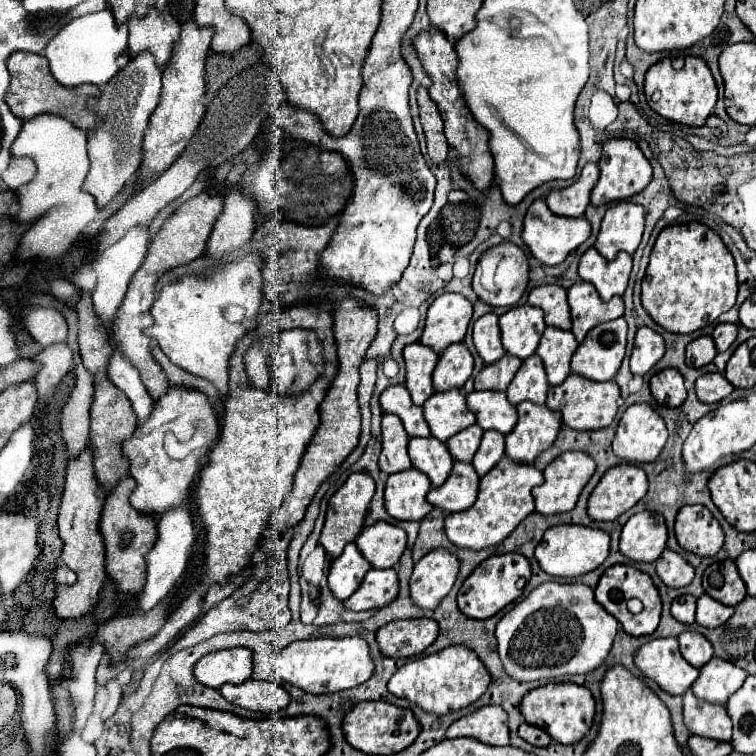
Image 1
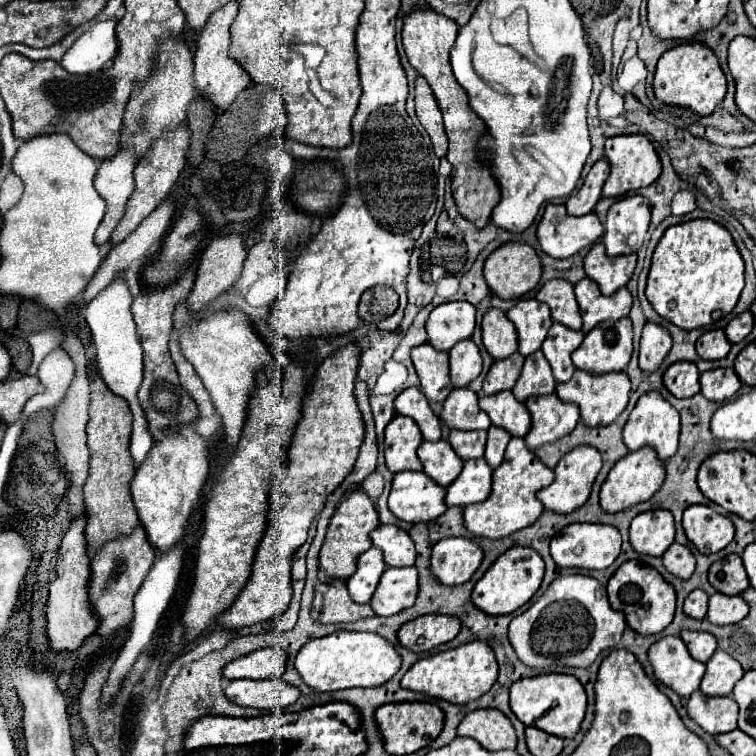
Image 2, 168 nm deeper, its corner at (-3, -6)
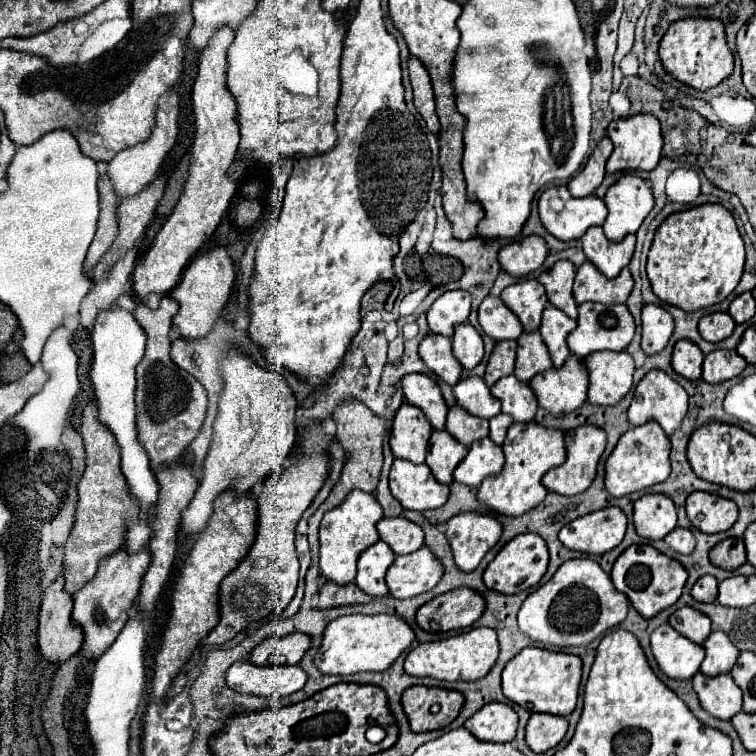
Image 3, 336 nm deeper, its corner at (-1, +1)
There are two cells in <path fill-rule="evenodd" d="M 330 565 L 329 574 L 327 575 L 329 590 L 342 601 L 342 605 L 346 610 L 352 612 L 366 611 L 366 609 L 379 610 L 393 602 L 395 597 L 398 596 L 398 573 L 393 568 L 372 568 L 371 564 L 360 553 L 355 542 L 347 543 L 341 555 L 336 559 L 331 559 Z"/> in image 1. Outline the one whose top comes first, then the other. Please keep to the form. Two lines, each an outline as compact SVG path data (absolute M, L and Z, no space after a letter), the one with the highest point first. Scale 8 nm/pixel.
M355 542L347 543L341 555L331 559L330 565L327 584L331 593L342 602L353 595L372 568Z
M371 568L365 574L361 585L351 597L342 602L346 610L352 612L366 611L366 609L379 610L394 601L398 596L398 573L393 568Z

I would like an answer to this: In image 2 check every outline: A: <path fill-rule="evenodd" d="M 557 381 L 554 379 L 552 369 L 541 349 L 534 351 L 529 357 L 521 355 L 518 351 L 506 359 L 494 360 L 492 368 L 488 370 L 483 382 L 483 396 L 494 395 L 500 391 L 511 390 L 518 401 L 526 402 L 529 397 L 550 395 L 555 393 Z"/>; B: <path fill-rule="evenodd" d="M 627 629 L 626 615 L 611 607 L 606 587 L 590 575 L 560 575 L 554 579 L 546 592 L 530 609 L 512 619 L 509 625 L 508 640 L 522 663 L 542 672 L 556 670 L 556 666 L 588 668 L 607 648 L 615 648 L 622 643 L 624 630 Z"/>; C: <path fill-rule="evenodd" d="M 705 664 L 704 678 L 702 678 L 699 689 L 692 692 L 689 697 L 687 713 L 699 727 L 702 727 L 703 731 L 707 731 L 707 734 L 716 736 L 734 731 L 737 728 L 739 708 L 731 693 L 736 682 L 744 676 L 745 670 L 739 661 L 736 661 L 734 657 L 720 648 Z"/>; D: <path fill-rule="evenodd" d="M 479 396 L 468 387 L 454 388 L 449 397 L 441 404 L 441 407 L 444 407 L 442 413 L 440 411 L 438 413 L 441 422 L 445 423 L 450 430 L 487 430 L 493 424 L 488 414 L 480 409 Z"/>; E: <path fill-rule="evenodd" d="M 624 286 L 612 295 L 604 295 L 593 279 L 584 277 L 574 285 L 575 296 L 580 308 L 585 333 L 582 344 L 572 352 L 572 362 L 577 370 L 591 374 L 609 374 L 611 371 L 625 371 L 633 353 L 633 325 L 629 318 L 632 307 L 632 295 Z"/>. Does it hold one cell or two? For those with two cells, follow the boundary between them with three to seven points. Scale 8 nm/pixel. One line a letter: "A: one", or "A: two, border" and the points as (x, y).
A: two, border (525, 358), (519, 375), (510, 389)
B: one
C: two, border (699, 689), (708, 695), (730, 695)
D: one
E: two, border (628, 316), (601, 320), (585, 333)

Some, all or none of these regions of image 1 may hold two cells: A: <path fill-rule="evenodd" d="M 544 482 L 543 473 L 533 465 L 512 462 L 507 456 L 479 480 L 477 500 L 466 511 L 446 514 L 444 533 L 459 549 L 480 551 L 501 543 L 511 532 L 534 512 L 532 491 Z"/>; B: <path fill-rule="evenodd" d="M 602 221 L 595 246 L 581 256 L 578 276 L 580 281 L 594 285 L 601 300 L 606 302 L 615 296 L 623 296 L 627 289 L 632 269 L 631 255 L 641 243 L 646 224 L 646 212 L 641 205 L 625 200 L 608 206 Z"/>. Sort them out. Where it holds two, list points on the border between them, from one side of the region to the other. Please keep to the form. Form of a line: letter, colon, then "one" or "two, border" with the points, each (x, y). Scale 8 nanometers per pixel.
A: one
B: two, border (594, 247), (601, 255), (608, 259), (612, 259), (621, 250), (630, 255)

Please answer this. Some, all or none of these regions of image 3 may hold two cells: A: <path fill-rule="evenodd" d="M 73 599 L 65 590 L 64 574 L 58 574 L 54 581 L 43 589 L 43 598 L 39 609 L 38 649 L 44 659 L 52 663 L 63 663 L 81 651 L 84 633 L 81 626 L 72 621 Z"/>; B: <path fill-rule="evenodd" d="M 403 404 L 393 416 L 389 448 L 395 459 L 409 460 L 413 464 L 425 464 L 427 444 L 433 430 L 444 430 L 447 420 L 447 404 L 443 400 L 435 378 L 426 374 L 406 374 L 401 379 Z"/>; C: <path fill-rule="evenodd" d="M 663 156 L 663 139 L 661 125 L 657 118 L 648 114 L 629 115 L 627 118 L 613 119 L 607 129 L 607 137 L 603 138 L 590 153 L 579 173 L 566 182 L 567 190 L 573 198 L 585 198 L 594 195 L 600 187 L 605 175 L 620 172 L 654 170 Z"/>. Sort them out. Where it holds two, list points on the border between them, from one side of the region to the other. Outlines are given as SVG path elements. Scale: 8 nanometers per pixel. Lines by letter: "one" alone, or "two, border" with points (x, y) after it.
A: one
B: two, border (403, 401), (415, 405), (423, 413), (433, 429)
C: two, border (608, 137), (612, 145), (612, 151), (605, 163), (604, 170), (606, 174)

